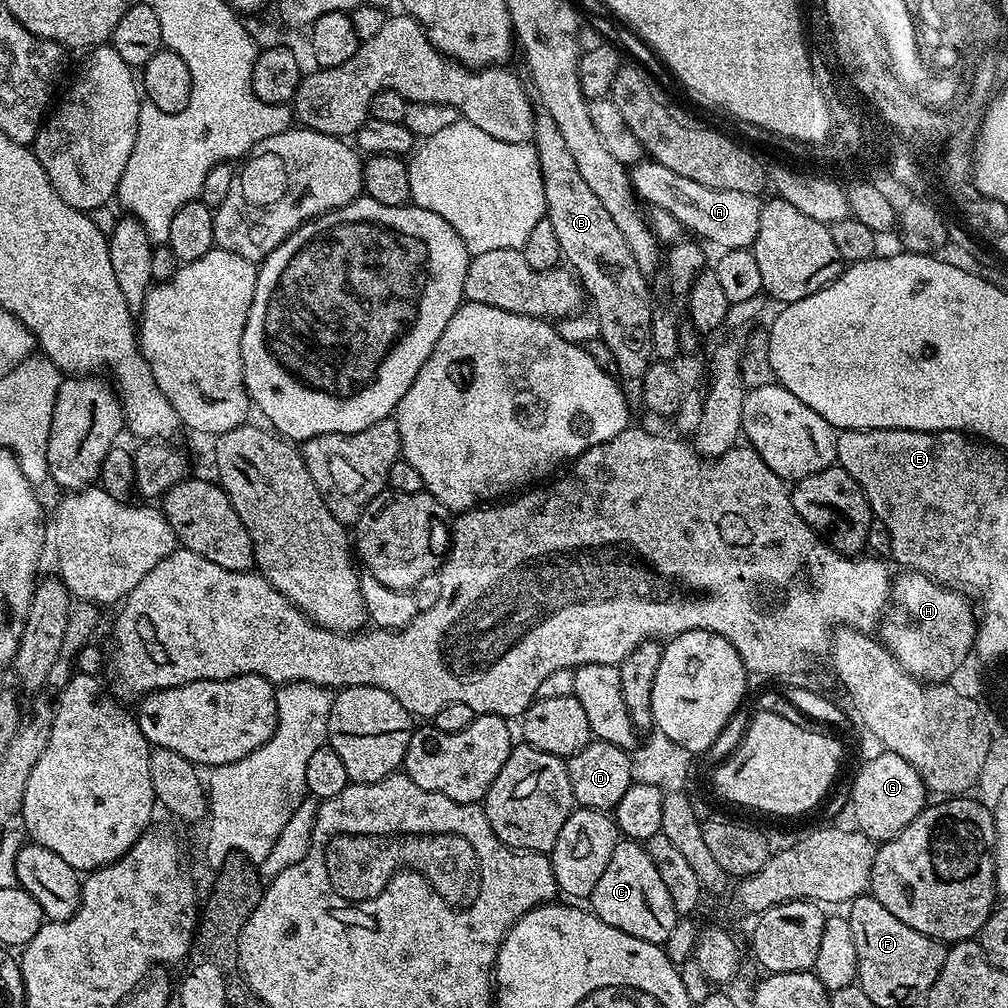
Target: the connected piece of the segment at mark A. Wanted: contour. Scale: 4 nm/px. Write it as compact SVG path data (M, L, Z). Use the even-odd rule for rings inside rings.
M651 158L631 165L630 175L632 191L645 205L674 214L681 227L693 237L701 241L709 240L710 243L717 244L717 249L720 250L751 248L760 221L760 196L738 194L738 190L714 190L710 186L702 186L702 182L694 182L683 174L674 174L674 170Z

